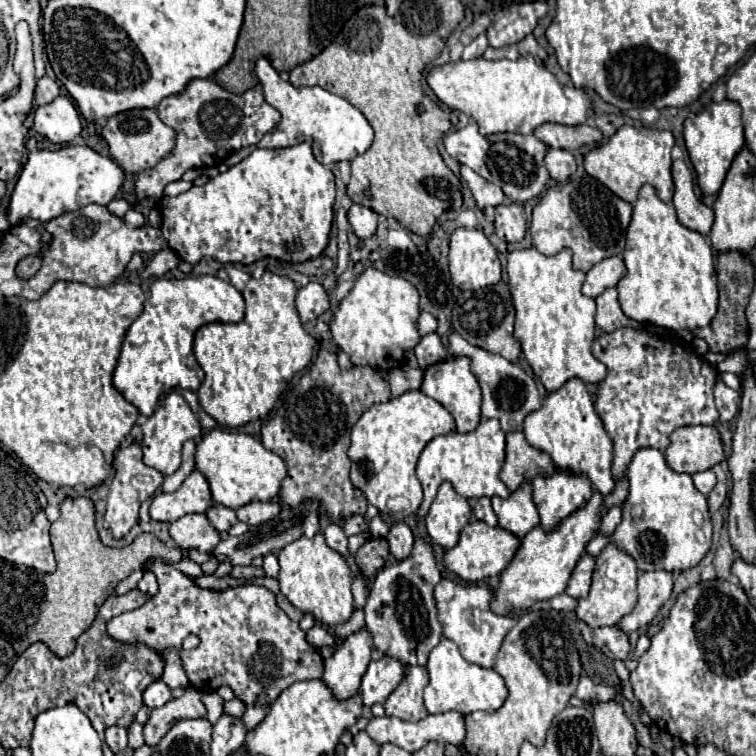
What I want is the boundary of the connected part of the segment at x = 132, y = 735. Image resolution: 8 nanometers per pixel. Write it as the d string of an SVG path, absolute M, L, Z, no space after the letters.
M133 722L129 726L129 748L137 750L143 746L143 726L139 726L137 722Z

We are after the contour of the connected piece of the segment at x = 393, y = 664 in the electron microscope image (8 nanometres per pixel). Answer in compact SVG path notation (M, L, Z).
M383 656L369 664L363 682L361 682L361 696L365 706L383 704L387 696L403 682L407 674L407 666L401 664L397 658Z

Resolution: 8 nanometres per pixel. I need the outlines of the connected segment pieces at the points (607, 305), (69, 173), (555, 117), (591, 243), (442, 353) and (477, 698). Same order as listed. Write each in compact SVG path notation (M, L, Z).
M607 288L599 298L597 298L597 314L595 314L595 324L601 332L613 332L617 328L632 327L641 330L642 325L631 320L623 314L621 304L619 304L619 294L617 288Z
M63 146L59 150L39 150L29 154L27 164L15 184L9 204L9 220L17 224L21 218L47 222L65 212L75 212L87 204L107 206L125 182L123 170L111 160L97 154L89 146Z
M531 54L521 56L519 60L461 60L457 64L433 68L427 82L443 104L471 116L479 124L483 136L497 132L531 134L545 122L579 126L585 124L589 112L593 112L593 98L587 90L559 84L557 78L543 64L537 64Z
M585 176L549 186L541 202L533 208L529 232L533 236L533 246L539 252L545 256L555 256L563 248L569 248L573 252L573 268L587 272L597 262L623 254L629 222L631 204L615 196L595 178Z
M431 332L421 338L421 342L415 346L415 356L419 362L419 368L427 368L443 358L447 358L447 348L441 342L441 336L437 332Z
M443 638L439 646L435 646L429 654L427 662L429 670L429 684L425 688L425 706L429 714L441 714L455 710L463 716L481 710L481 712L495 712L503 706L507 698L507 688L503 684L503 678L495 670L485 670L477 664L467 662L461 654L455 642Z

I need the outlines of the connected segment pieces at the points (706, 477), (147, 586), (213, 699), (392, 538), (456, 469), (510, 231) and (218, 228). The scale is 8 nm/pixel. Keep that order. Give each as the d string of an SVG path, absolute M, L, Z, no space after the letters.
M705 470L705 472L699 472L693 476L693 482L695 482L695 488L701 492L701 494L709 494L717 482L715 478L715 472L713 470Z
M151 570L143 572L143 578L139 582L139 590L145 592L145 594L149 594L149 596L153 596L157 592L157 580L155 580L155 574Z
M209 692L209 694L203 694L203 704L207 706L207 720L215 726L223 714L223 700L219 698L217 692Z
M393 524L387 536L387 542L389 542L391 556L395 556L395 560L405 560L411 556L415 538L407 524Z
M481 420L477 430L469 434L449 434L449 436L437 436L433 438L425 450L421 452L421 458L417 462L417 478L423 486L425 498L419 506L419 514L423 516L427 508L431 506L439 486L443 482L451 482L455 492L467 500L479 500L483 496L493 498L507 498L511 492L507 486L499 480L499 470L505 462L505 432L499 426L499 420Z
M503 204L495 208L495 234L505 242L521 242L527 224L523 220L523 208L519 204Z
M311 142L279 150L253 150L251 156L231 166L225 174L211 178L205 186L193 186L179 196L163 196L161 234L185 262L197 264L201 256L217 258L221 264L249 266L263 258L275 258L289 264L303 264L323 254L329 242L335 204L335 176L315 160Z

